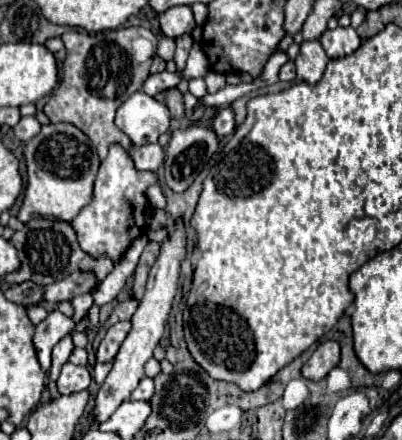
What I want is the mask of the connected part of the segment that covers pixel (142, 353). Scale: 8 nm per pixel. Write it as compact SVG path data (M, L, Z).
M176 222L174 228L170 230L168 238L162 242L162 248L160 248L160 256L158 260L154 262L152 270L150 270L150 276L148 276L148 284L146 284L146 294L144 298L140 300L138 304L138 310L134 312L132 316L132 330L128 332L126 340L122 342L116 358L114 358L114 366L108 374L108 378L104 380L104 384L100 386L98 390L98 396L96 396L96 406L92 410L92 416L94 416L94 422L104 422L108 420L108 416L124 402L130 398L132 390L138 386L138 382L144 378L144 364L146 360L152 356L154 348L158 346L162 334L164 334L164 328L166 328L166 320L168 320L168 314L170 314L170 306L172 306L172 300L174 300L174 294L176 294L176 288L178 288L178 274L180 274L180 262L184 260L186 256L186 250L184 250L184 242L186 240L186 234L184 234L184 226L182 222Z

